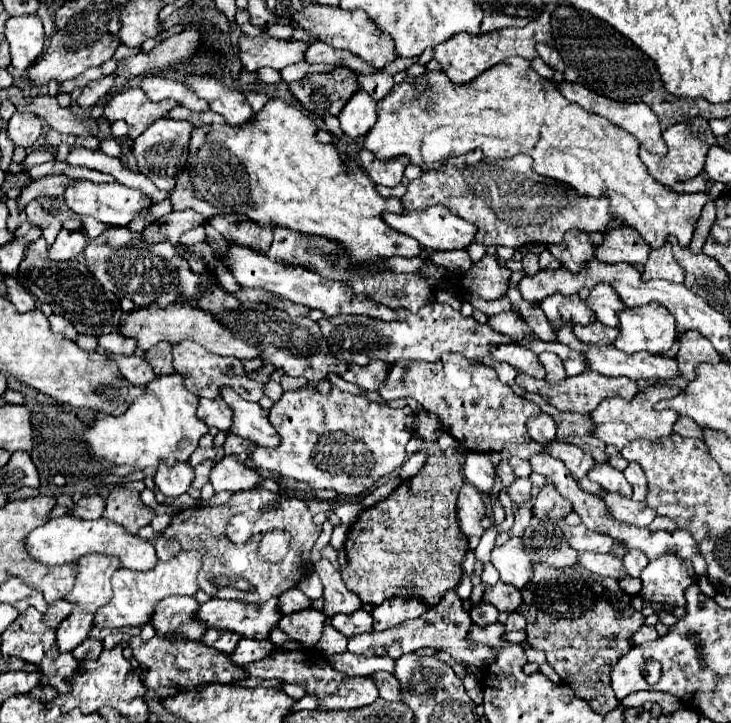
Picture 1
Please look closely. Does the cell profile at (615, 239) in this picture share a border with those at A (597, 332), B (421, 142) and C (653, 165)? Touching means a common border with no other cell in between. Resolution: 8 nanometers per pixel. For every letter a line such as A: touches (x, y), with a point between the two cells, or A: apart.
A: apart
B: touches (640, 234)
C: apart

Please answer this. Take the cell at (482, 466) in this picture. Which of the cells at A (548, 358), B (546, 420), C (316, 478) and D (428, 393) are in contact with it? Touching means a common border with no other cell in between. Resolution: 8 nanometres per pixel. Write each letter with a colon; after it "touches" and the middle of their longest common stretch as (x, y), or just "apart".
A: apart
B: apart
C: apart
D: touches (480, 451)

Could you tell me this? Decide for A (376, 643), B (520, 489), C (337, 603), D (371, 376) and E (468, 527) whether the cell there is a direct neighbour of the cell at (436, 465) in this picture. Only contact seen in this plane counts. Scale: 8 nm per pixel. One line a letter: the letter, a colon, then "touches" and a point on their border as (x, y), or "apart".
A: touches (441, 598)
B: apart
C: touches (349, 589)
D: apart
E: touches (456, 513)

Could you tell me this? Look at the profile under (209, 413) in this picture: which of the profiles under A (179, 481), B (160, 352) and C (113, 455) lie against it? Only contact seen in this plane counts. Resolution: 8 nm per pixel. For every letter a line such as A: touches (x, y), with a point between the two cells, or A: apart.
A: apart
B: apart
C: touches (198, 415)

